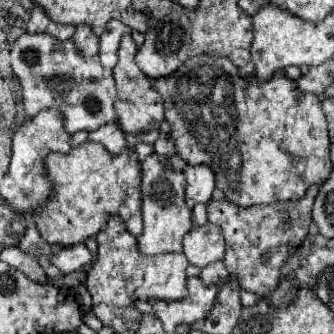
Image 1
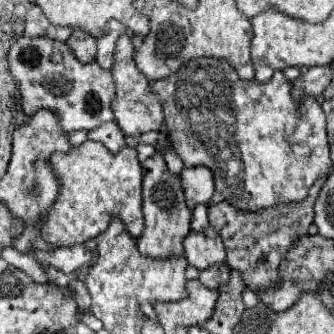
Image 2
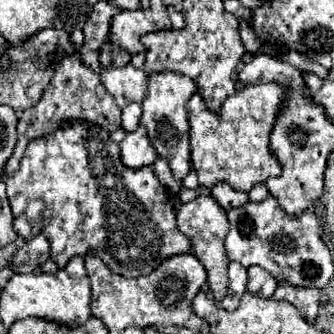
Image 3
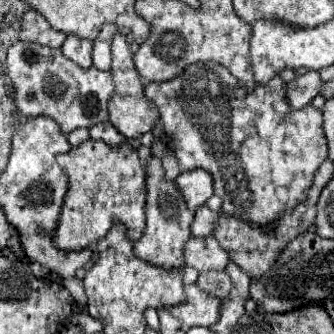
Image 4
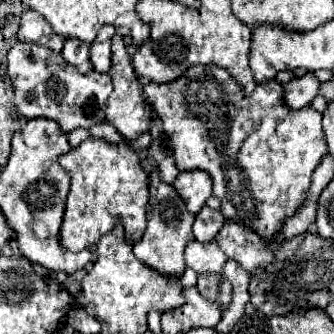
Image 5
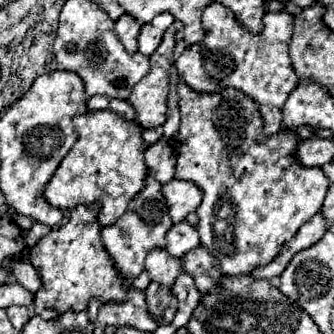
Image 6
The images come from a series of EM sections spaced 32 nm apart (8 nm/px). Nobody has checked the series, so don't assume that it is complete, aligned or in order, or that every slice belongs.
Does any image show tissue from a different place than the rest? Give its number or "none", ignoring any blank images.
none

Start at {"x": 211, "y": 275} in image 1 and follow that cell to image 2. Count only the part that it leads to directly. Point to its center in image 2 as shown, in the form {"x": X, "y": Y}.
{"x": 215, "y": 278}

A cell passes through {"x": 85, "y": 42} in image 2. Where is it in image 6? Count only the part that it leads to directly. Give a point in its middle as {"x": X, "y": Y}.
{"x": 128, "y": 29}

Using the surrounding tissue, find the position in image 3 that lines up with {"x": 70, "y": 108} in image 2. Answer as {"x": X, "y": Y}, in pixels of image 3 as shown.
{"x": 267, "y": 221}

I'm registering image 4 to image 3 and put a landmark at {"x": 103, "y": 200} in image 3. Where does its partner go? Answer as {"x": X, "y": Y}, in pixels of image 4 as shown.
{"x": 233, "y": 137}

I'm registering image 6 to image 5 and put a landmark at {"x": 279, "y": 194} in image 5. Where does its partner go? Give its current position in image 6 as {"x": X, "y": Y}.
{"x": 259, "y": 237}

